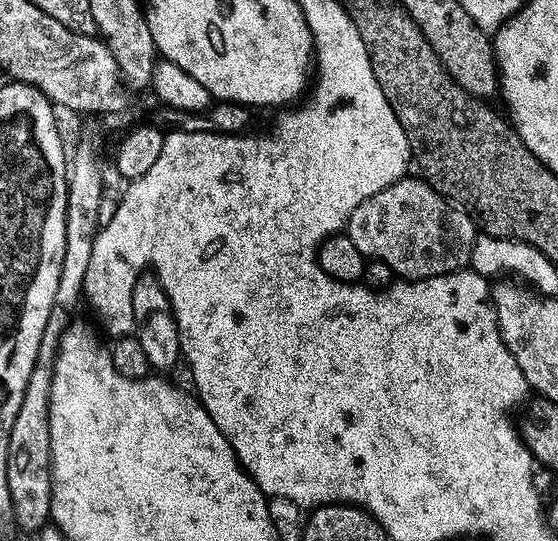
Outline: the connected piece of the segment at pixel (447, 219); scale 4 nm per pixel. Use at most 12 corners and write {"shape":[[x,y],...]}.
{"shape":[[406,175],[345,236],[417,281],[466,268],[477,228]]}

